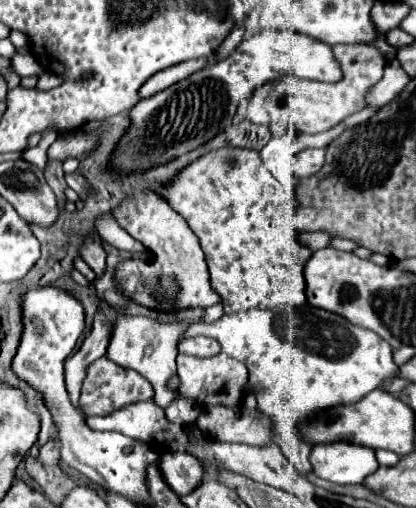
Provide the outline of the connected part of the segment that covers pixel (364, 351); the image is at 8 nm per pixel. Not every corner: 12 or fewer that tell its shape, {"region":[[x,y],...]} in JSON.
{"region":[[309,304],[221,316],[297,472],[299,426],[397,376],[373,330]]}

